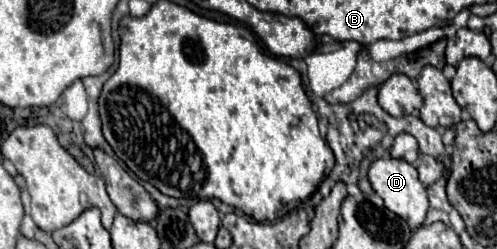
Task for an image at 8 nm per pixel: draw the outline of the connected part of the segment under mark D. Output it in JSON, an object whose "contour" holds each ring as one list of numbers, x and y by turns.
{"contour":[[380,158,376,162,370,164,368,168,368,178,372,182,372,188,376,190,376,194,384,200,384,206,398,214,400,218,404,218,408,222,410,228,418,228,424,224,426,212,430,208,428,202,428,192,426,186,418,180,418,172,412,164,408,164,406,160,394,160,394,158]]}

